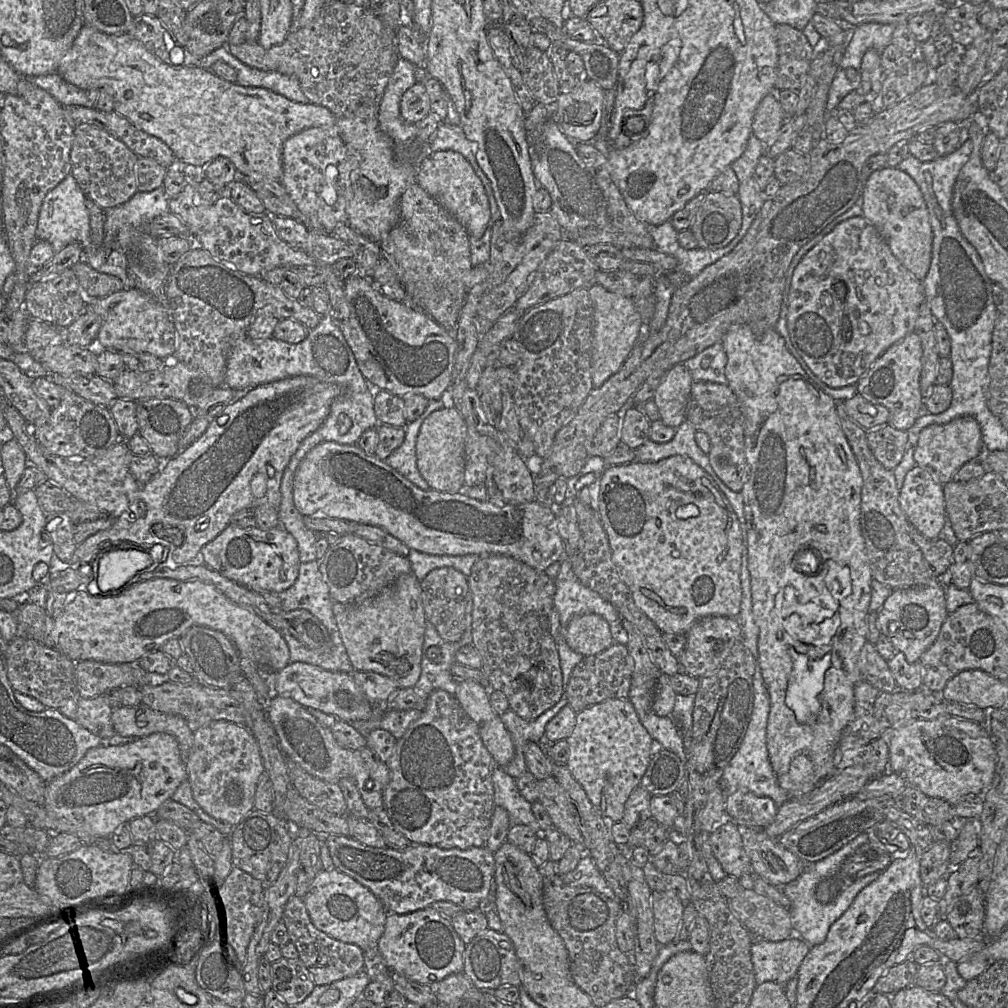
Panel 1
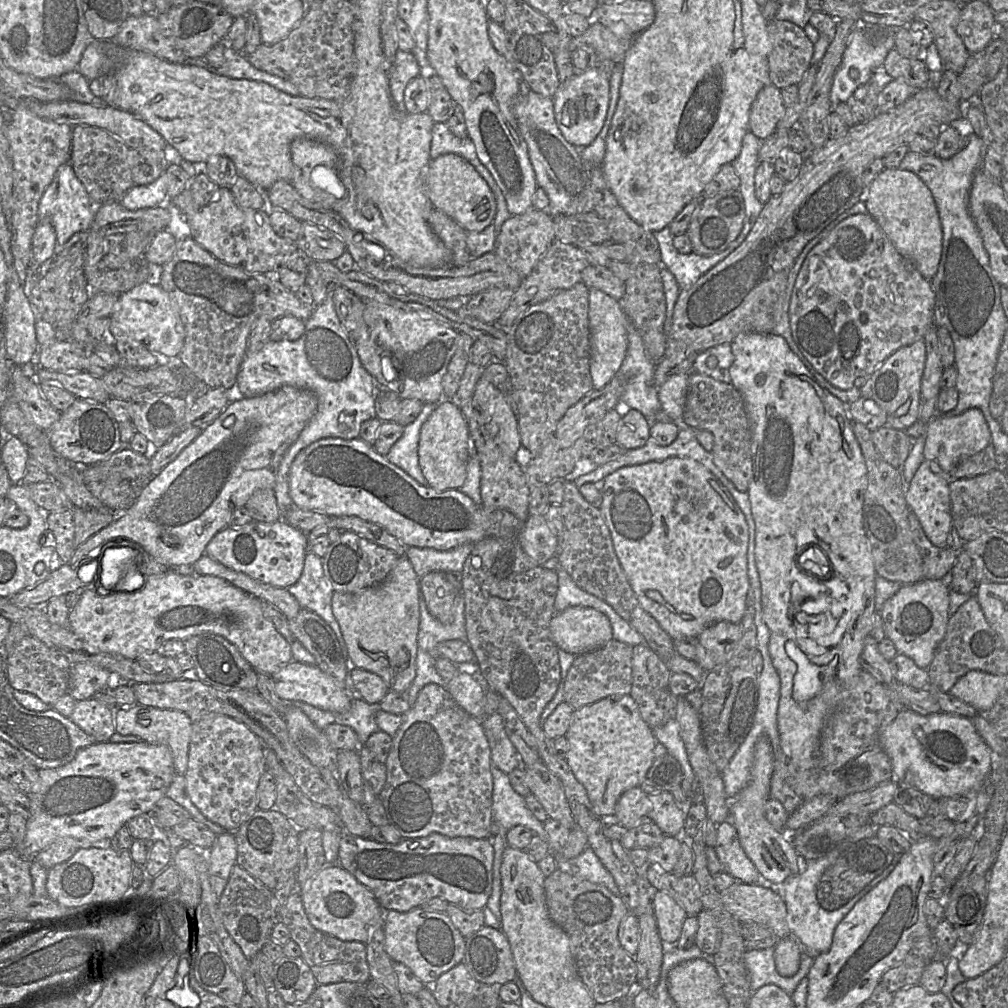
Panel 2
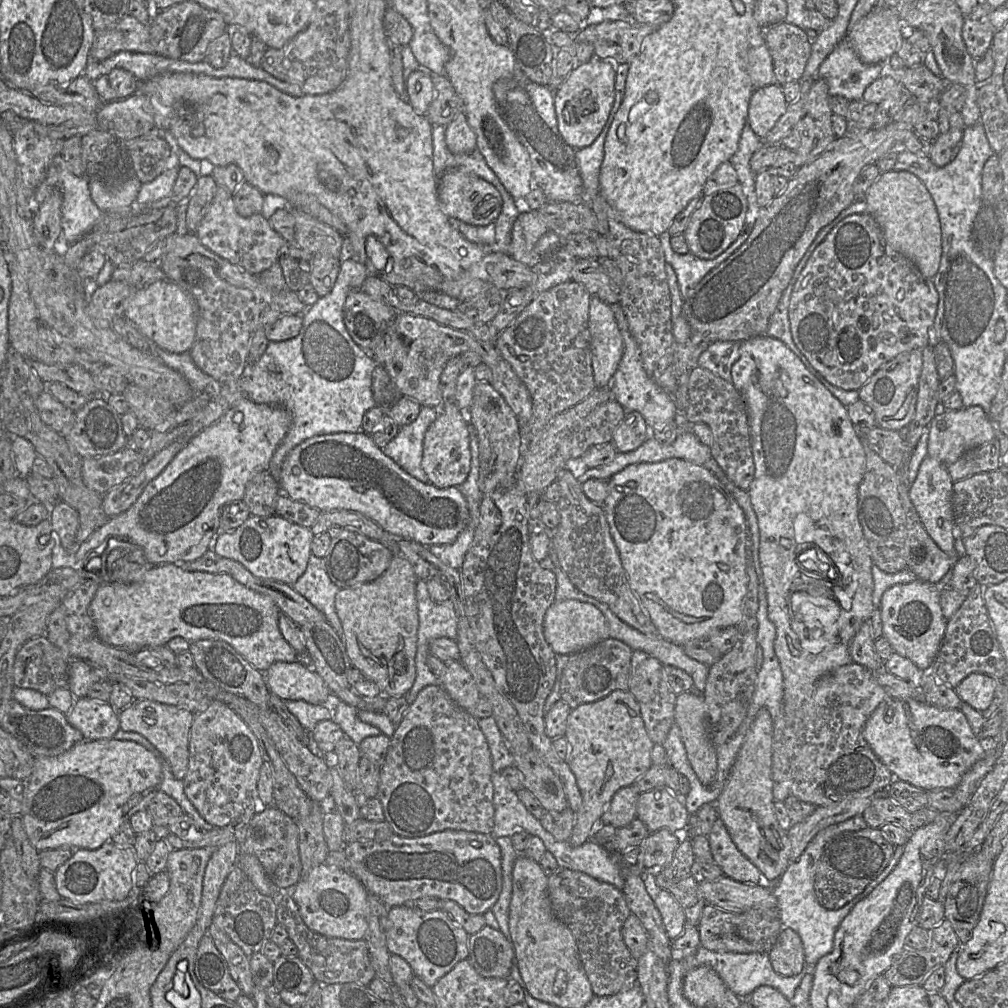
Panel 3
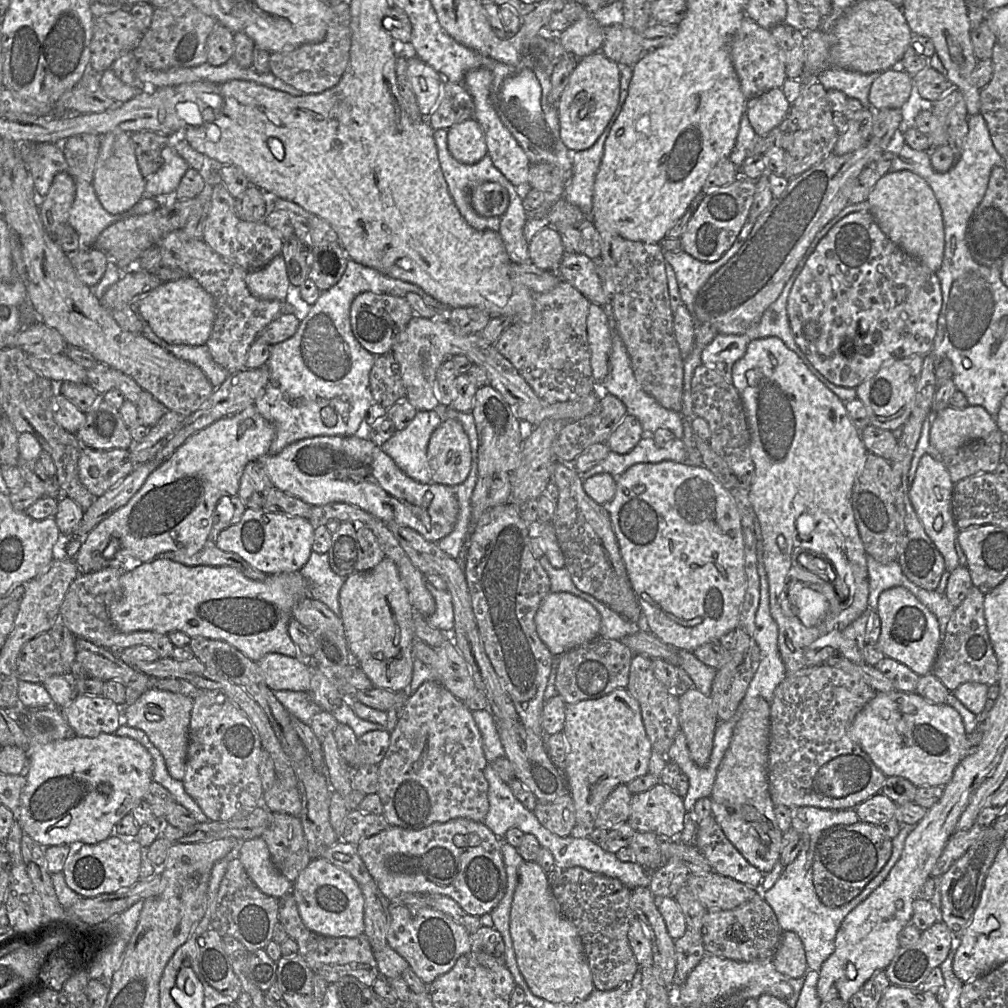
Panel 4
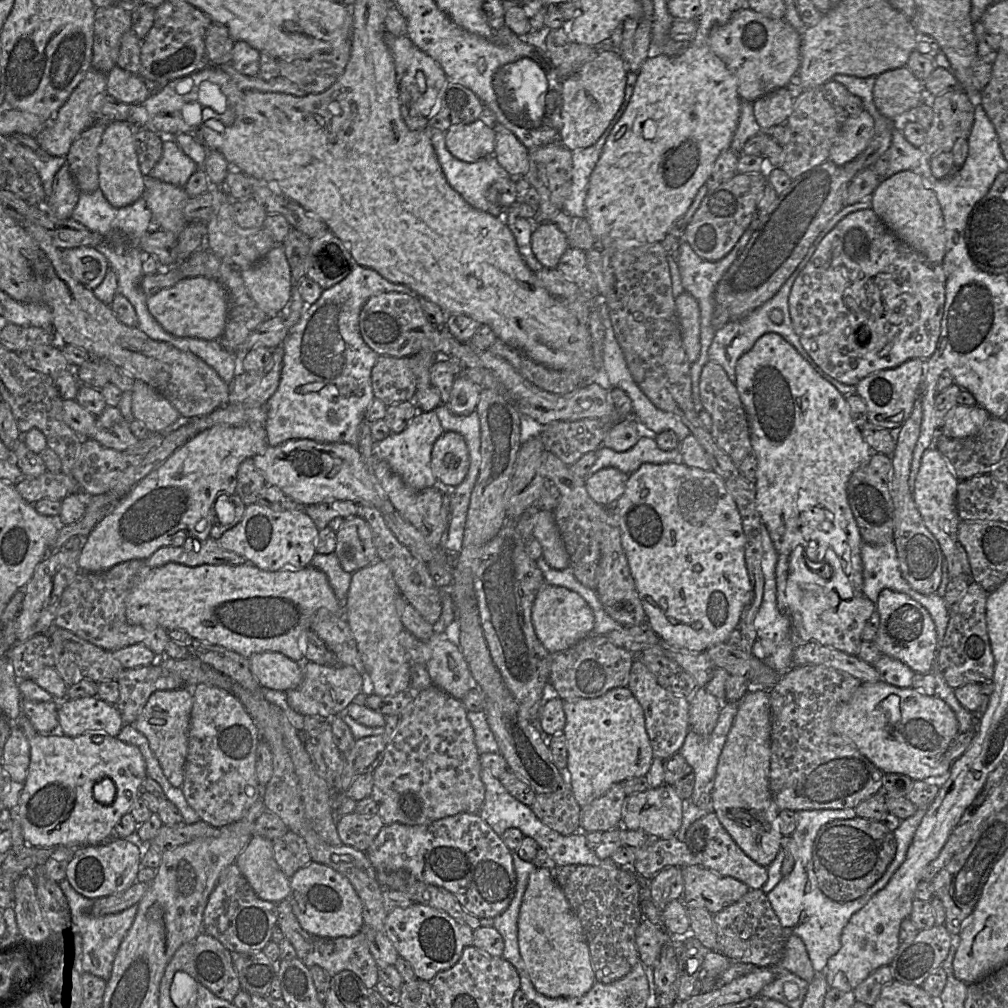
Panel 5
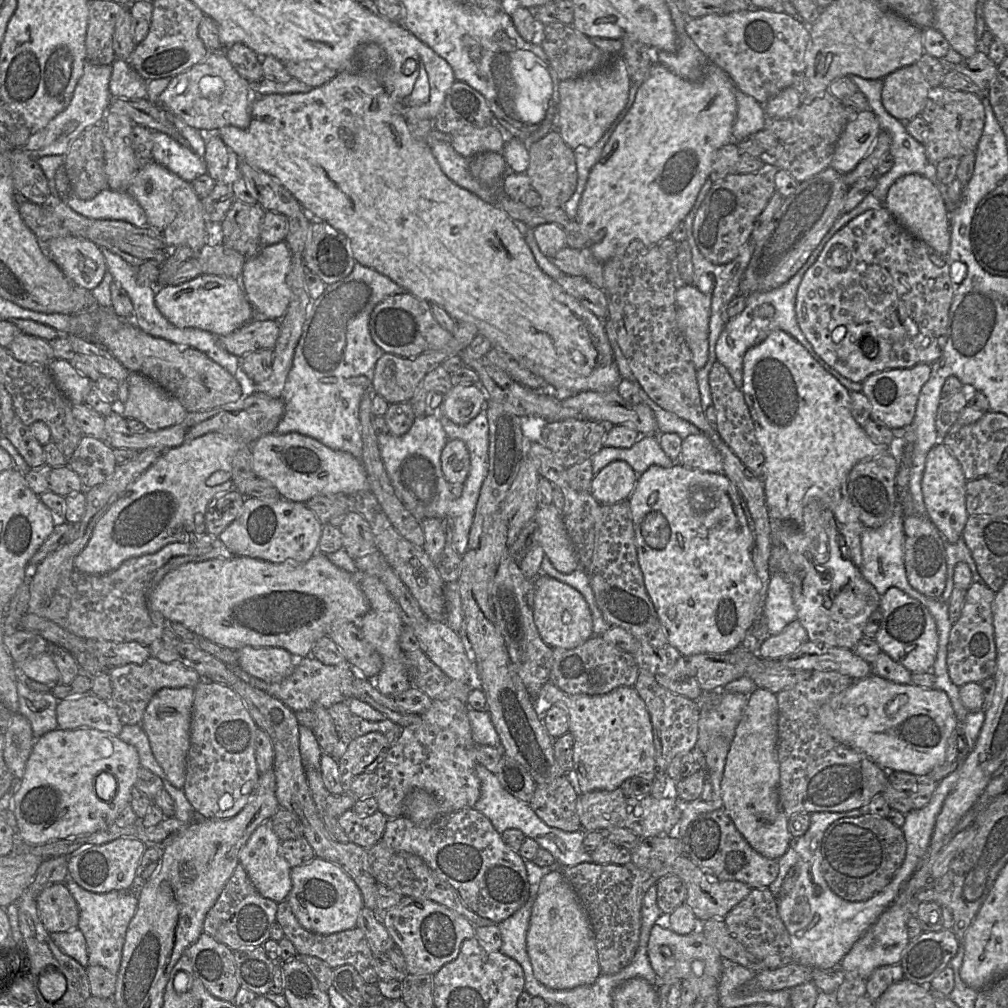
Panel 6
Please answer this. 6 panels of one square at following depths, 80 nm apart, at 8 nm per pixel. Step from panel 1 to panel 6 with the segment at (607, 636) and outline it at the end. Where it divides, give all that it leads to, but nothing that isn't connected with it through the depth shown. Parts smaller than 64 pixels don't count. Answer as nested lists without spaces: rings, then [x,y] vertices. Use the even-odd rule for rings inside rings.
[[[544,573],[539,574],[533,581],[533,618],[545,644],[551,648],[572,649],[594,635],[591,611],[579,591]]]

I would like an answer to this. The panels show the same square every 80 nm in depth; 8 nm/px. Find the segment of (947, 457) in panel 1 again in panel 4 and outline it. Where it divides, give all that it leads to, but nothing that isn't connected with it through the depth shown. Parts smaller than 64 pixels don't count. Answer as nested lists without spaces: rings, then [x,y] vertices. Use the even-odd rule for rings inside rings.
[[[981,405],[947,407],[937,412],[930,429],[930,449],[936,456],[997,430],[995,418]]]

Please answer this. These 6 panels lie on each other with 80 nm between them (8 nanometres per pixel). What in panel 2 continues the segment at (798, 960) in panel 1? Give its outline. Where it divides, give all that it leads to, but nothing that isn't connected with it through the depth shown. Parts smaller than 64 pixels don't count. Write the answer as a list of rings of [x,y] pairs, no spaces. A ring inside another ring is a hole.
[[[774,947],[749,950],[743,956],[752,992],[763,985],[775,984],[790,996],[800,981],[807,976],[813,959],[805,951],[802,951],[798,972],[792,976],[781,976],[775,967]]]

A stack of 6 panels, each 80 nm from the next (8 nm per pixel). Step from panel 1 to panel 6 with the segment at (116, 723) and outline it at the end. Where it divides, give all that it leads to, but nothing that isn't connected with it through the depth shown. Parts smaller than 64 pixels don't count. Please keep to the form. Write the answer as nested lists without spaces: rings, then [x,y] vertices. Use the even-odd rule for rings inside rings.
[[[193,687],[162,688],[152,697],[141,721],[155,759],[166,773],[169,782],[179,789],[183,789],[186,780],[194,697]]]

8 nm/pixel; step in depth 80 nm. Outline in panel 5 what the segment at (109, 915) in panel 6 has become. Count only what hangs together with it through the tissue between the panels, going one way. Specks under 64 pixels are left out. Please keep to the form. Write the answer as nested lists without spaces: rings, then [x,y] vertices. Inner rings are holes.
[[[66,878],[59,882],[59,886],[62,889],[69,905],[71,906],[74,918],[75,933],[83,937],[87,944],[87,952],[85,953],[84,958],[81,959],[84,969],[88,973],[100,976],[107,981],[110,980],[114,960],[119,951],[121,943],[125,939],[134,922],[139,907],[138,904],[134,904],[133,906],[119,913],[104,916],[93,916],[90,913],[90,910],[95,899],[87,898],[79,894],[74,890]]]

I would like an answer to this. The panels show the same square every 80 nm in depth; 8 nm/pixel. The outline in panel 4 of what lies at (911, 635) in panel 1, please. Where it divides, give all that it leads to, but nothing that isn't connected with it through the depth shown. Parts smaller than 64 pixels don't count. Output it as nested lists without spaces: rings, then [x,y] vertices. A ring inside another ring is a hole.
[[[901,586],[882,591],[875,612],[880,618],[881,628],[878,644],[885,657],[905,664],[919,676],[932,672],[940,647],[940,629],[935,615]]]

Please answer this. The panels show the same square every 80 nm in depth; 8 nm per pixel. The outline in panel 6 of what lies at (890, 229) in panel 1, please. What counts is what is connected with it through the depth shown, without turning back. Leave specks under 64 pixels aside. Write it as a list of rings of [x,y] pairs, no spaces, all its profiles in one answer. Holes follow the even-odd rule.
[[[908,174],[899,178],[888,190],[883,206],[913,237],[924,241],[941,255],[950,250],[950,230],[945,202],[935,185],[926,177]]]

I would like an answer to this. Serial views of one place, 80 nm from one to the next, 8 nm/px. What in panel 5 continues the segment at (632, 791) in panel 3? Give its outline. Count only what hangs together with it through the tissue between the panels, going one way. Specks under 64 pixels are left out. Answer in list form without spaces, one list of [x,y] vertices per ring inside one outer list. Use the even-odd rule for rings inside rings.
[[[614,784],[604,795],[581,809],[580,830],[609,831],[622,826],[623,804],[627,797],[622,784]]]

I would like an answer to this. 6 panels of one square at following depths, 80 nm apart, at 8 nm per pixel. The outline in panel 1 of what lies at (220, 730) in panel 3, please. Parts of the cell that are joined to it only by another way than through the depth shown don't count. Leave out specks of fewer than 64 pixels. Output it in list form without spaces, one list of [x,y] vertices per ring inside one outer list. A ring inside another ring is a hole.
[[[226,720],[212,721],[193,733],[186,769],[195,801],[207,814],[234,827],[254,809],[257,785],[265,773],[259,745],[251,731]]]

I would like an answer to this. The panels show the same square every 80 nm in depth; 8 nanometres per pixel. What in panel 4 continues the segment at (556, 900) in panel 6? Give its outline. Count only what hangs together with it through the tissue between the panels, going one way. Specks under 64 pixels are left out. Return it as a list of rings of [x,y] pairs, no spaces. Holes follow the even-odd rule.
[[[524,861],[518,868],[509,930],[518,969],[536,997],[551,1003],[572,1004],[586,999],[593,992],[592,975],[577,928],[561,913],[549,886],[548,874],[536,862]]]

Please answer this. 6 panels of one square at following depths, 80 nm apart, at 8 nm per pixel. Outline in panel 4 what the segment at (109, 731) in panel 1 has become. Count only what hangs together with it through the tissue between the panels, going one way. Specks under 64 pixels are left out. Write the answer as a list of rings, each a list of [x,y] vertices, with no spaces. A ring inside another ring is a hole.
[[[75,695],[65,708],[60,709],[75,736],[93,738],[101,733],[115,734],[123,724],[122,708],[104,696]]]

